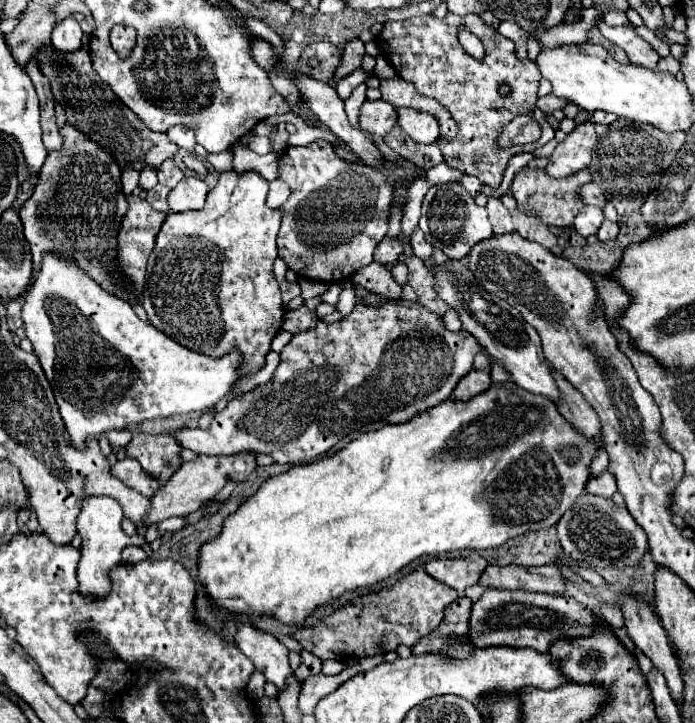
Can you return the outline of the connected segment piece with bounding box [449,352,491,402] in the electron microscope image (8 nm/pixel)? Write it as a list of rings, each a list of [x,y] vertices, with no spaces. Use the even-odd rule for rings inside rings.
[[[479,352],[475,356],[475,364],[473,364],[471,372],[467,372],[467,376],[463,376],[463,380],[459,380],[459,384],[455,386],[455,392],[449,398],[465,402],[465,400],[481,394],[483,390],[487,390],[491,386],[489,370],[491,370],[491,366],[489,366],[487,354]]]

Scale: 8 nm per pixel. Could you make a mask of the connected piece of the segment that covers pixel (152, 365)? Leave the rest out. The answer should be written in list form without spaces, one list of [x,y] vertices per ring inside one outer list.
[[[57,254],[43,256],[41,272],[23,296],[23,322],[27,338],[33,344],[33,352],[37,354],[53,388],[71,444],[81,452],[87,448],[89,438],[99,438],[111,430],[125,430],[127,426],[173,414],[211,410],[225,400],[233,386],[243,378],[243,356],[237,348],[221,358],[203,356],[183,348],[149,322],[139,320],[131,304],[123,298],[107,294],[73,262],[67,262]]]

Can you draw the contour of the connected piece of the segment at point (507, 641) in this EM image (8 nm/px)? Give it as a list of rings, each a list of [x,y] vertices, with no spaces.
[[[487,590],[475,604],[469,620],[469,640],[477,648],[487,646],[515,646],[549,652],[557,640],[589,638],[607,628],[601,614],[585,608],[573,598],[557,594],[541,594],[527,590]]]

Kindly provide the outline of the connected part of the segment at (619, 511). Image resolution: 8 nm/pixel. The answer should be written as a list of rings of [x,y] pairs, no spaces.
[[[581,494],[571,510],[557,522],[557,532],[565,556],[595,570],[607,566],[615,566],[619,570],[633,568],[635,564],[639,564],[639,560],[643,560],[643,552],[647,552],[647,536],[627,512],[627,508],[615,506],[613,500],[601,496]]]

